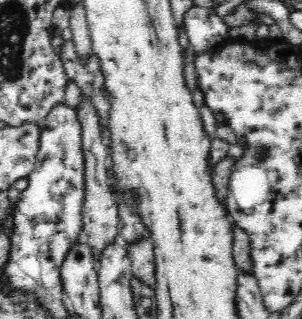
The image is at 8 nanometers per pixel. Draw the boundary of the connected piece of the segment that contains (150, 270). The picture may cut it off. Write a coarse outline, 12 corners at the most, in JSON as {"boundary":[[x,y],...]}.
{"boundary":[[147,237],[128,245],[132,273],[154,290],[154,244]]}

